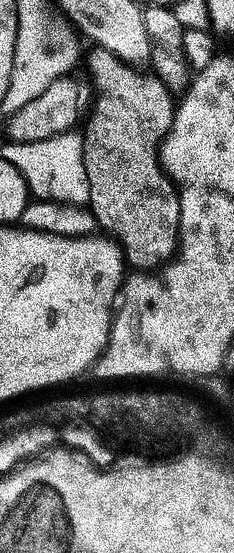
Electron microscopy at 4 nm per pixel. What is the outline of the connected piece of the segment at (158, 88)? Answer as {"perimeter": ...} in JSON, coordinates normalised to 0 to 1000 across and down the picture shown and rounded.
{"perimeter":[[[410,90],[397,96],[385,105],[402,141],[397,203],[355,244],[363,300],[389,340],[385,382],[415,407],[513,441],[551,483],[598,492],[650,492],[731,476],[769,454],[769,351],[684,295],[684,266],[752,217],[756,190],[697,143],[662,146],[581,134],[560,118],[530,116],[453,92]]]}

